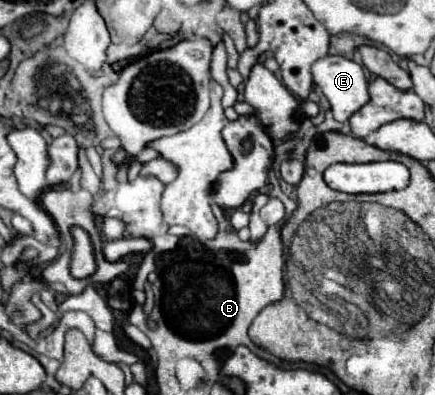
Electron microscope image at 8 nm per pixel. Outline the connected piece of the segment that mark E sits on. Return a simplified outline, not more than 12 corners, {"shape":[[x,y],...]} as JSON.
{"shape":[[342,55],[312,65],[316,87],[344,123],[368,103],[362,65]]}

